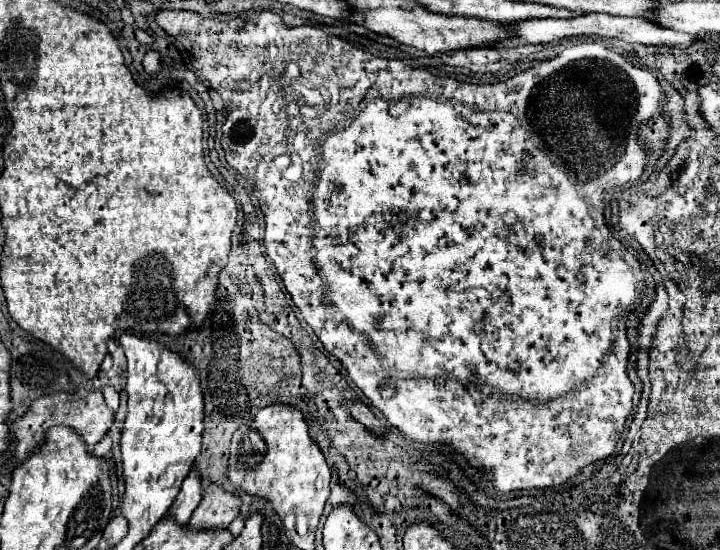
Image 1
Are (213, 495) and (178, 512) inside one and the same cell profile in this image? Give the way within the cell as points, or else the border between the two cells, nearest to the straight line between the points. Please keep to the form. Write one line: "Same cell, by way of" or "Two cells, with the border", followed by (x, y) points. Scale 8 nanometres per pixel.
Two cells, with the border (187, 525), (194, 510), (202, 501), (204, 485)

